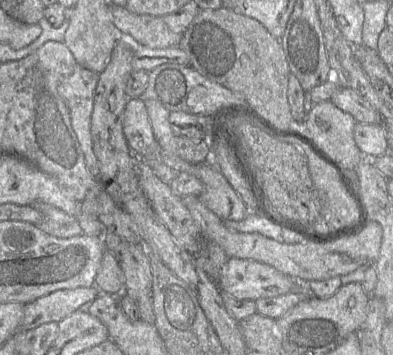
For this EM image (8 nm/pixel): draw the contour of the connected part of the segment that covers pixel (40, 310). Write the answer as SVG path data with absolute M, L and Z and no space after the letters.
M78 287L62 289L42 296L24 305L24 315L18 330L31 330L49 322L60 322L85 304L91 304L98 296L99 289Z

